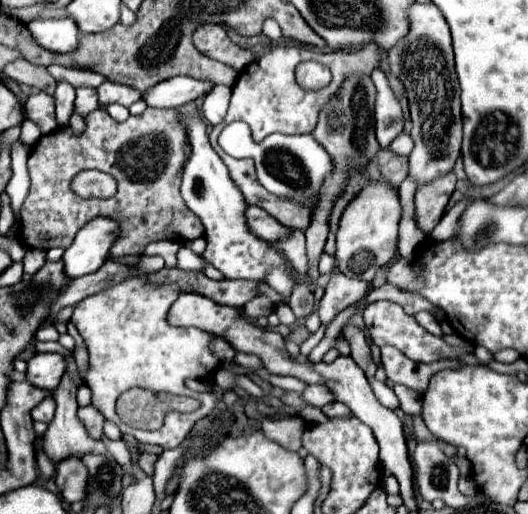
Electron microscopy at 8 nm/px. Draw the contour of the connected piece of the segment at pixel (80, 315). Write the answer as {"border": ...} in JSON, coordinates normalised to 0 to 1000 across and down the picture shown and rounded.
{"border":[[[248,518],[248,533],[237,545],[153,584],[134,615],[169,685],[169,720],[161,724],[157,739],[172,759],[172,790],[180,790],[199,809],[199,817],[214,821],[225,837],[229,817],[222,813],[214,790],[218,778],[244,755],[305,759],[320,767],[362,770],[381,782],[381,794],[362,805],[316,805],[301,837],[229,837],[229,844],[252,848],[263,864],[331,872],[350,856],[366,825],[377,813],[403,805],[415,786],[415,774],[403,767],[377,767],[350,751],[354,735],[396,735],[419,704],[400,677],[400,665],[407,661],[403,650],[388,650],[388,642],[373,638],[335,638],[316,626],[316,607],[339,572],[343,560],[335,553],[282,549],[278,537],[259,529],[259,518]]]}

